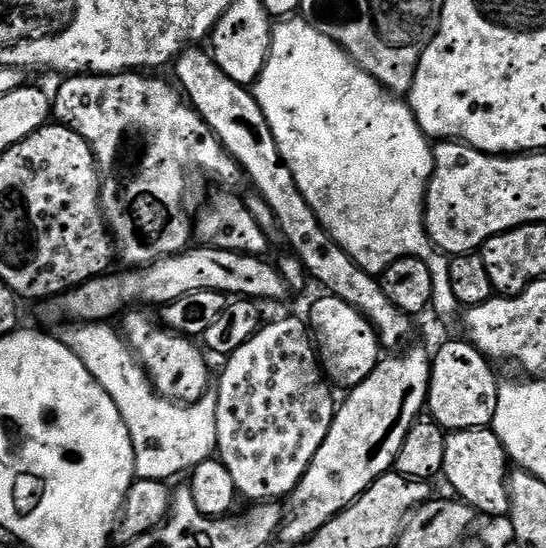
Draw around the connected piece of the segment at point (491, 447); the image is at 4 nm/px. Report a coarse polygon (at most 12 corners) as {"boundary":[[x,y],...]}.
{"boundary":[[494,429],[447,433],[442,476],[476,514],[510,514]]}

